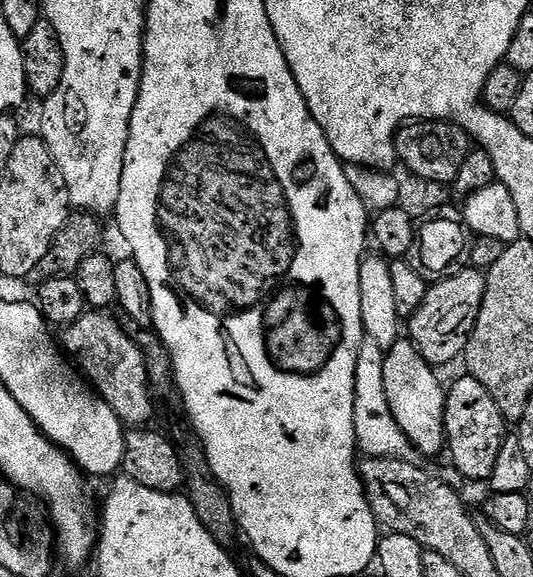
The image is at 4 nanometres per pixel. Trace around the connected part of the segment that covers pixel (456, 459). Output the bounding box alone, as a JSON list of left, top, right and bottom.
[445,374,507,482]

